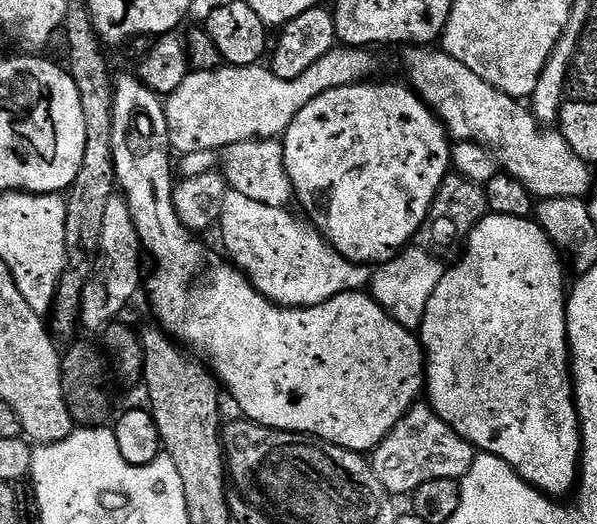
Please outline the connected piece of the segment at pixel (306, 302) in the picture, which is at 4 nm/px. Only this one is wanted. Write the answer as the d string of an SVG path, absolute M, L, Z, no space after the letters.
M232 190L226 191L225 197L221 199L219 229L221 228L221 240L225 243L224 251L234 265L244 269L250 284L262 296L283 308L310 308L344 292L364 289L370 283L371 272L366 265L352 264L347 258L343 258L325 241L320 232L300 219L297 221L291 213L292 211L284 208L263 206L263 202L254 202L244 194Z

